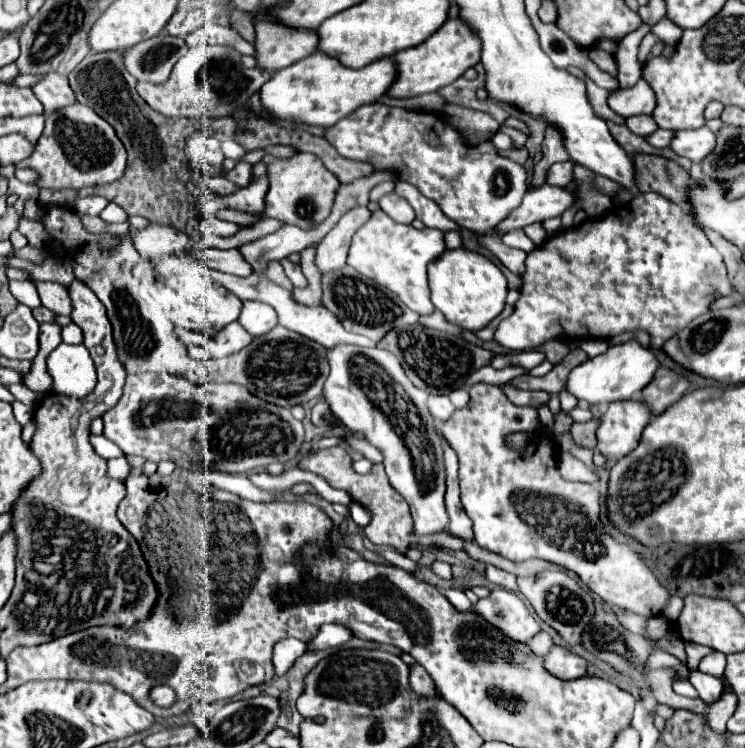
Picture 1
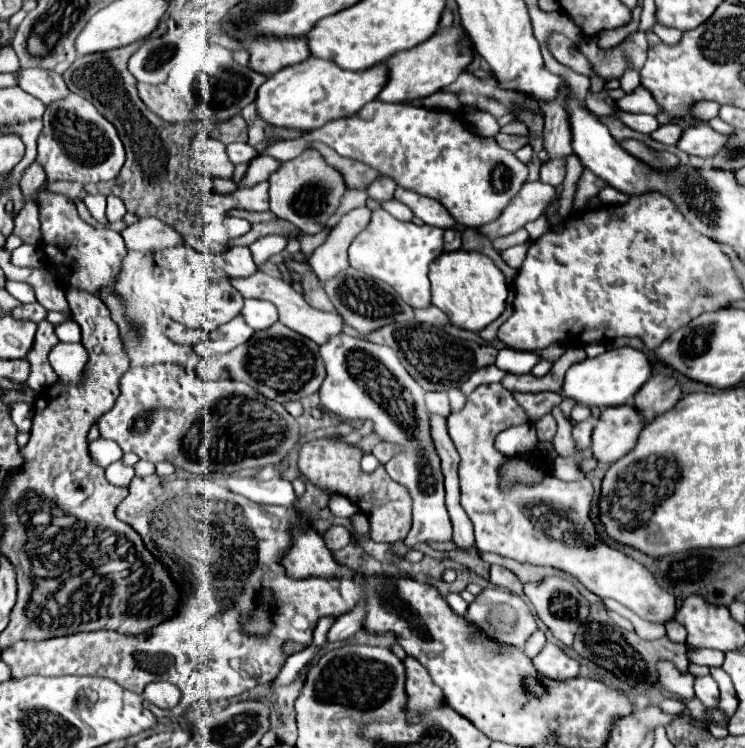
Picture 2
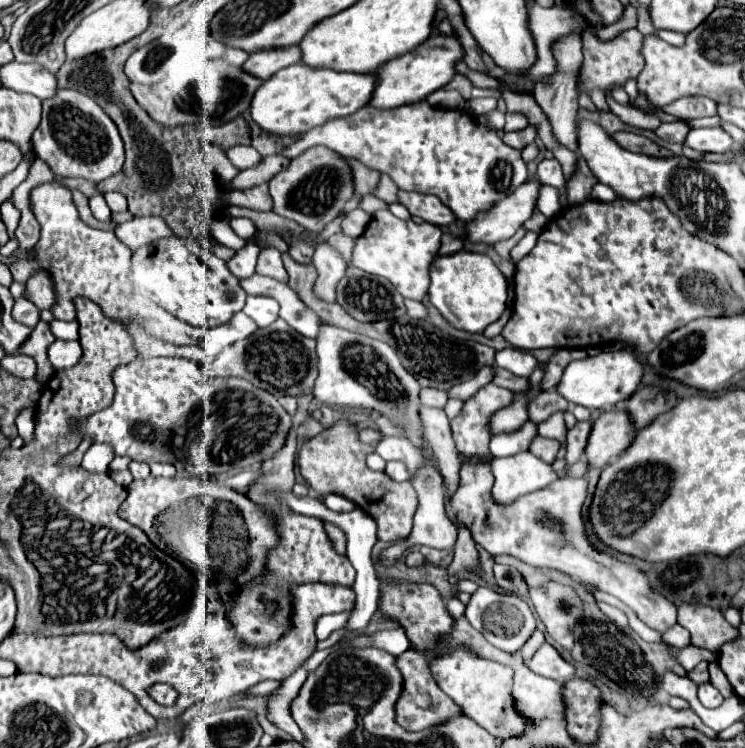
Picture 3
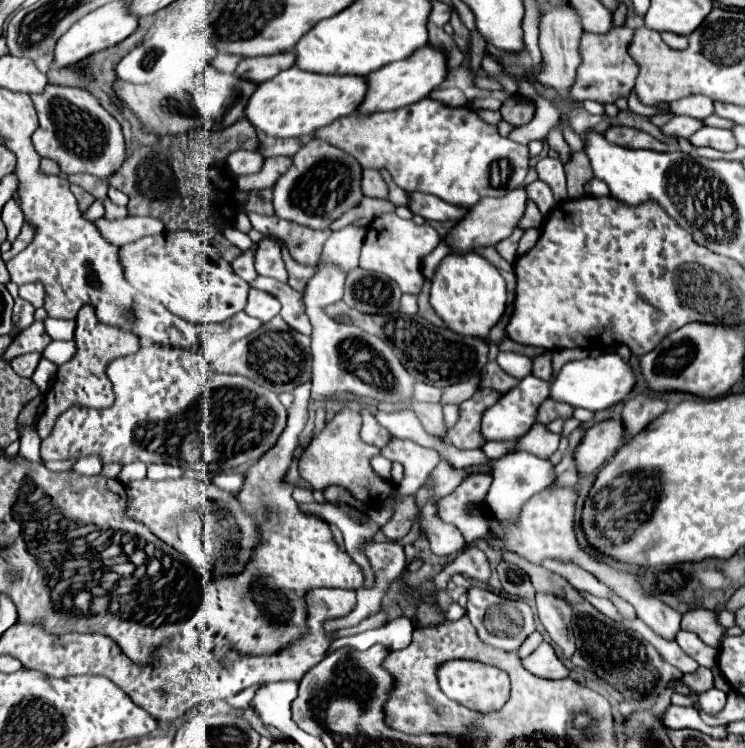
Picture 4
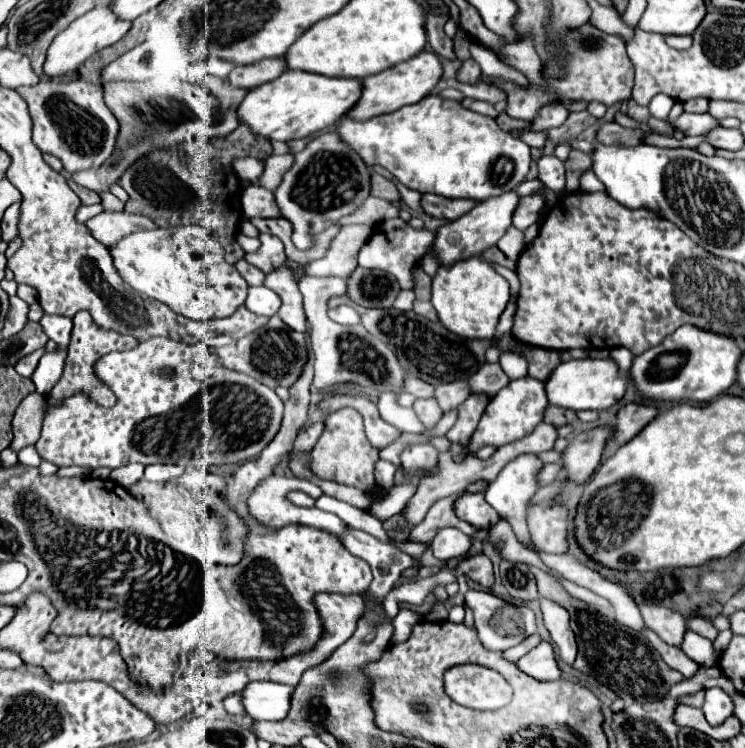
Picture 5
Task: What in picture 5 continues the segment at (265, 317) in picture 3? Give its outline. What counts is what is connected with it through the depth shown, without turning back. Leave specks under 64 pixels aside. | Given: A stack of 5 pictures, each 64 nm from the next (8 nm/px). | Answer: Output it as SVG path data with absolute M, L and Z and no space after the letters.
M256 286L248 290L248 298L246 298L246 308L258 316L274 316L280 308L280 298L276 296L276 292L270 292L266 286Z

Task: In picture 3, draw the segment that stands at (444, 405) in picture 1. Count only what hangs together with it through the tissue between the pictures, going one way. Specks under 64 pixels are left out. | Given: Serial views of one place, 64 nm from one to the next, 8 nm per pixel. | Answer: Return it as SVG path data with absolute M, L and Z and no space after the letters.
M426 388L426 390L422 390L422 394L420 394L422 398L422 404L424 406L434 406L434 408L444 408L444 404L448 402L448 394L446 392L442 392L442 390L430 390L430 388Z

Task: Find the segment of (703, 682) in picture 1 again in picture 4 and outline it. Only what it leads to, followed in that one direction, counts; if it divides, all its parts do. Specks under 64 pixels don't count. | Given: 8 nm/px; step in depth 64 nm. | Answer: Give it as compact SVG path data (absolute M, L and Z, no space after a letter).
M710 688L710 690L698 694L698 702L708 714L716 714L716 712L720 712L724 708L726 694L722 690L718 690L718 688Z

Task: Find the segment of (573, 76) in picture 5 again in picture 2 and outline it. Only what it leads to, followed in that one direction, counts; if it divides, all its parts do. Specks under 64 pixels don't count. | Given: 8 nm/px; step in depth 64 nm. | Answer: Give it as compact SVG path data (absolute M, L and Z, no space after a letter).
M634 32L620 46L616 46L612 50L602 50L602 48L598 48L598 44L592 38L590 40L584 38L582 52L588 56L594 70L602 78L614 80L614 78L622 76L622 72L628 68L628 64L632 64L636 70L642 70L642 66L646 62L646 52L648 52L648 40L646 40L646 34Z

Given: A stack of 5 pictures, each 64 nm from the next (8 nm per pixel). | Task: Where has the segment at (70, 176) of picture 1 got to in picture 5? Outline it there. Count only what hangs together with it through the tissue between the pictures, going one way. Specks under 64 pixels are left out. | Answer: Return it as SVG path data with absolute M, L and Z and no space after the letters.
M40 82L32 88L18 88L18 92L24 96L28 102L30 116L34 120L34 132L32 132L32 142L38 146L40 152L52 154L62 160L64 170L74 174L80 170L90 170L90 168L100 168L108 156L112 156L116 148L116 132L120 130L120 124L116 124L116 116L108 110L102 98L102 86L94 86L88 82Z

